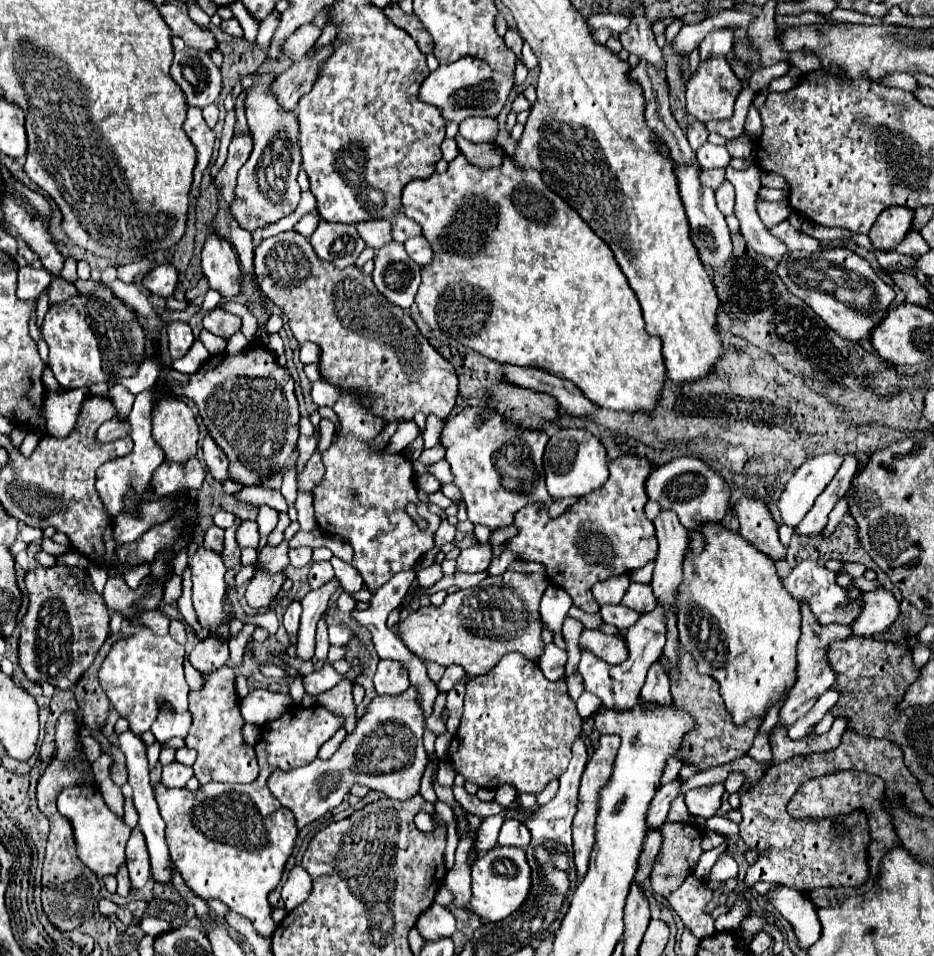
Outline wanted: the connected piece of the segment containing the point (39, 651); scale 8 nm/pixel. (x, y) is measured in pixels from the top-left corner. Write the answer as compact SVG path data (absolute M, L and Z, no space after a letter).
M52 566L36 568L26 576L26 588L30 594L28 612L20 628L20 666L26 672L26 678L32 682L50 682L62 690L70 688L80 680L82 672L92 664L96 652L110 636L110 610L106 608L102 596L94 590L88 570L70 568L70 566Z

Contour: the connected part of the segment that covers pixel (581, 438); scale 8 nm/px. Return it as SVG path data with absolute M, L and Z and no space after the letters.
M562 428L556 434L552 434L546 444L544 472L546 472L548 492L556 496L556 500L568 496L586 496L588 492L598 490L608 480L606 448L588 430Z

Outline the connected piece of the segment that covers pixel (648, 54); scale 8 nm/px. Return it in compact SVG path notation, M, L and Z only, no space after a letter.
M640 6L634 8L632 24L630 24L630 28L626 32L620 34L620 42L622 42L624 50L628 50L630 54L638 54L640 58L648 60L656 70L666 66L662 50L656 44L656 38L652 34L652 26L644 18L644 12L642 12Z

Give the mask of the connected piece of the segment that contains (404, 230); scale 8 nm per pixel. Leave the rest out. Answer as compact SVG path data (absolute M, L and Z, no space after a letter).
M398 214L392 218L392 224L394 224L394 240L396 242L406 242L408 238L414 238L414 236L422 236L422 228L406 218L404 214Z

